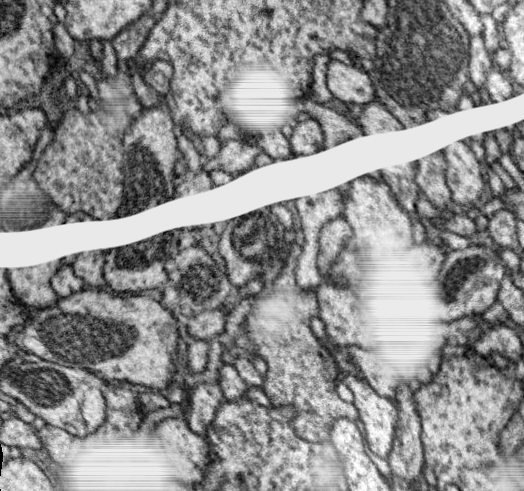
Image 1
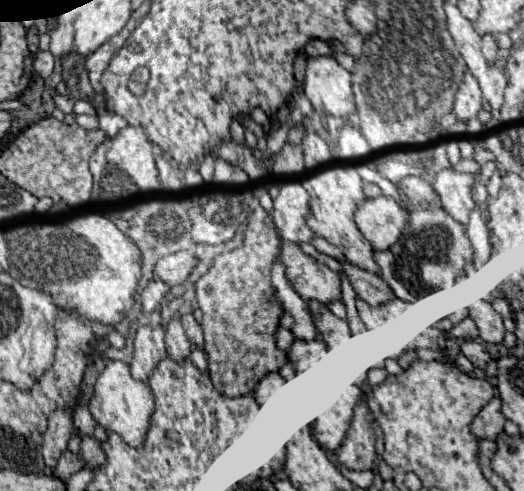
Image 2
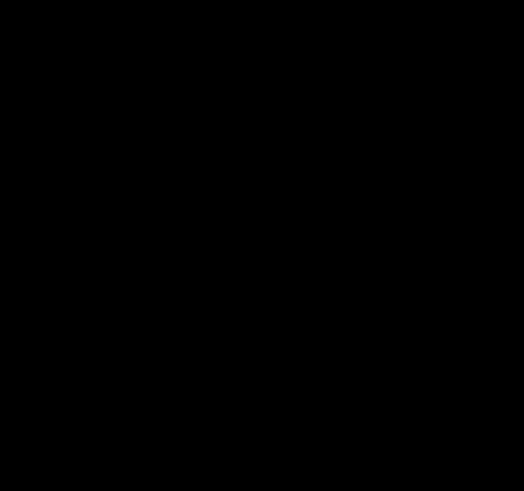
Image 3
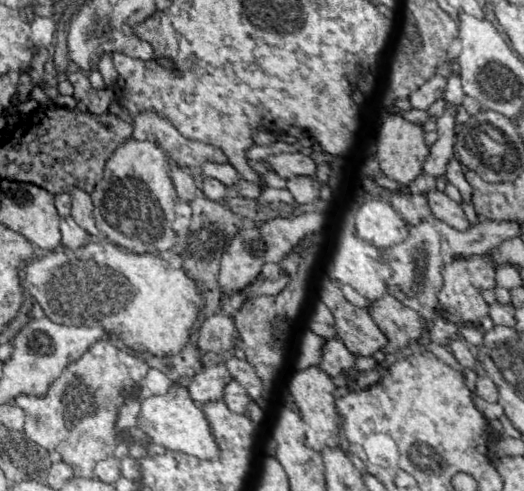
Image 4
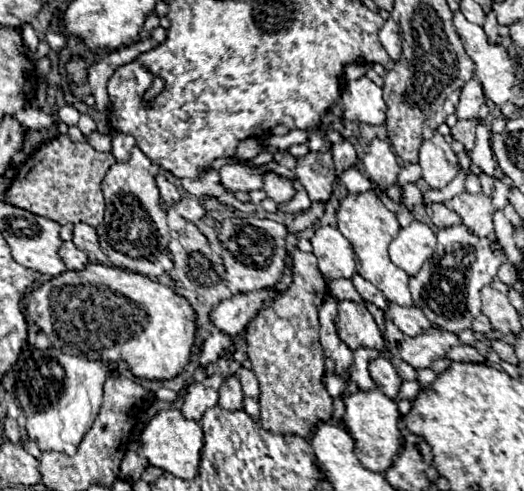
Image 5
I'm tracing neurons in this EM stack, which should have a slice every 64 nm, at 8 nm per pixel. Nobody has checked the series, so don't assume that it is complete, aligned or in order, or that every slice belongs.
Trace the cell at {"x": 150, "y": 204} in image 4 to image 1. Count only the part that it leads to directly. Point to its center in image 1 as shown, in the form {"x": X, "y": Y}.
{"x": 137, "y": 257}

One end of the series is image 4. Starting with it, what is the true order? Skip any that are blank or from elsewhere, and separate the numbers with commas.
4, 5, 2, 1

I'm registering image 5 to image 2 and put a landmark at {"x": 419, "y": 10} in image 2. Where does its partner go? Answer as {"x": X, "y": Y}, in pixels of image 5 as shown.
{"x": 429, "y": 19}

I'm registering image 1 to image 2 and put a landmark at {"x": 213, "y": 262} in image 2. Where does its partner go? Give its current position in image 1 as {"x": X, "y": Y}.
{"x": 258, "y": 312}

